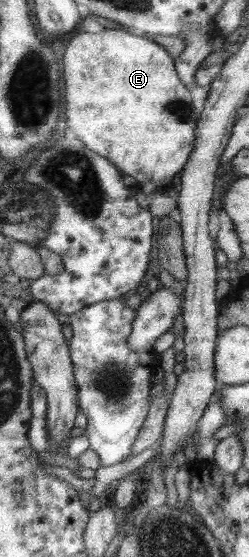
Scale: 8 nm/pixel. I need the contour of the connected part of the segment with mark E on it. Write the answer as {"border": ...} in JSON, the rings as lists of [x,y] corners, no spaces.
{"border":[[[104,29],[96,34],[80,32],[64,49],[62,65],[64,81],[68,81],[64,92],[67,131],[72,131],[94,153],[104,153],[108,161],[116,161],[120,173],[130,175],[135,186],[146,181],[165,184],[182,171],[195,145],[195,124],[199,114],[192,107],[190,91],[179,80],[174,59],[166,50],[126,29]]]}

